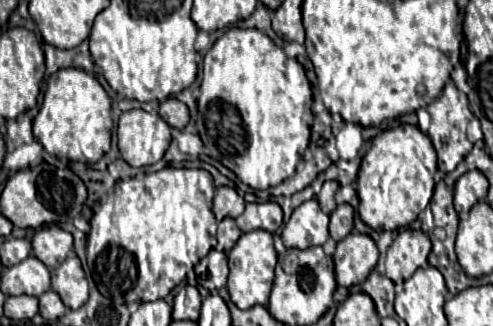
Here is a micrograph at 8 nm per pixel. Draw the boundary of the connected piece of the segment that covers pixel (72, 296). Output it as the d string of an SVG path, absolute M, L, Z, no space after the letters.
M74 252L52 270L52 290L58 292L62 302L72 310L80 308L88 300L88 280Z

